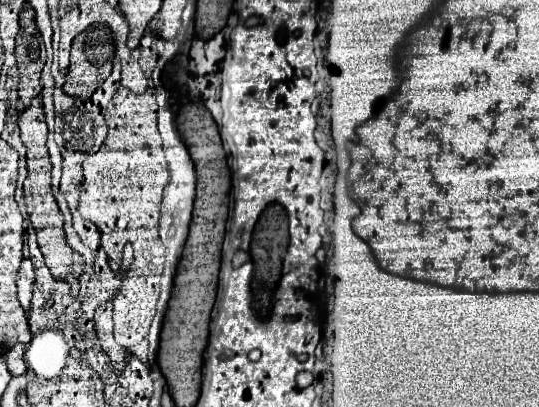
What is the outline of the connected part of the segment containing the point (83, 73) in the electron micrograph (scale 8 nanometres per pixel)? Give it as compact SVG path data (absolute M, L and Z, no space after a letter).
M95 23L93 27L79 33L71 43L71 63L69 63L69 71L65 75L63 91L67 95L87 99L95 89L101 87L103 79L107 79L107 75L111 73L113 57L115 57L115 41L105 23Z

